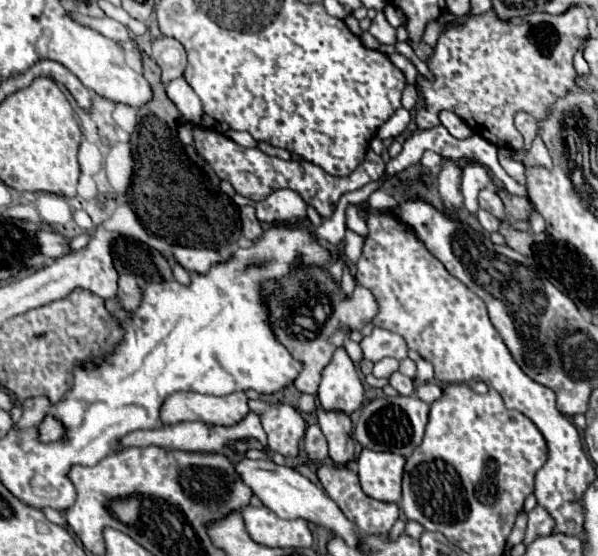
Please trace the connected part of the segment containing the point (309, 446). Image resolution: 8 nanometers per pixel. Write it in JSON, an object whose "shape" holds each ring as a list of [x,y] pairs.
{"shape":[[[310,425],[306,429],[306,437],[304,437],[304,449],[310,461],[320,463],[322,459],[328,457],[328,441],[324,437],[324,433],[320,431],[318,425]]]}

